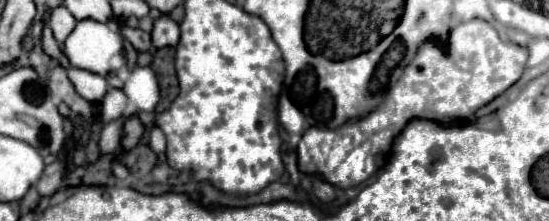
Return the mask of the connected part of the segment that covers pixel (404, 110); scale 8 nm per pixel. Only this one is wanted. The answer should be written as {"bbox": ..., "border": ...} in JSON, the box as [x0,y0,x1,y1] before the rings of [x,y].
{"bbox":[297,20,527,190],"border":[[[471,20],[471,22],[459,24],[449,36],[449,52],[445,54],[433,42],[423,44],[417,56],[413,58],[413,62],[405,68],[403,76],[397,80],[397,84],[389,88],[383,106],[379,106],[367,118],[347,122],[339,130],[327,130],[327,128],[315,128],[315,126],[307,128],[297,148],[299,150],[299,170],[305,174],[317,174],[321,176],[321,180],[325,180],[327,184],[339,186],[341,190],[355,188],[367,182],[379,168],[387,164],[389,154],[391,154],[389,148],[393,146],[393,140],[401,134],[401,130],[413,118],[433,120],[443,126],[453,126],[457,120],[467,120],[479,108],[483,108],[485,104],[495,100],[499,94],[503,94],[509,86],[513,86],[521,78],[525,70],[525,62],[527,62],[527,52],[515,44],[501,42],[497,36],[497,30],[485,20]]]}

